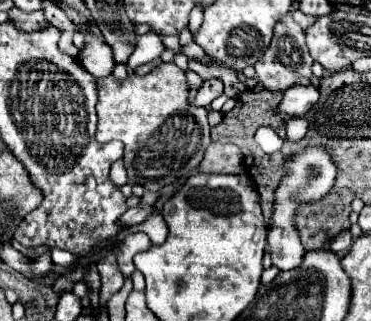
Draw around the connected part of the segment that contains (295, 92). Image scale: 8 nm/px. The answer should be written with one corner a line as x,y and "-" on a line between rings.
293,85
283,93
277,113
289,117
303,117
319,99
319,91
313,85

